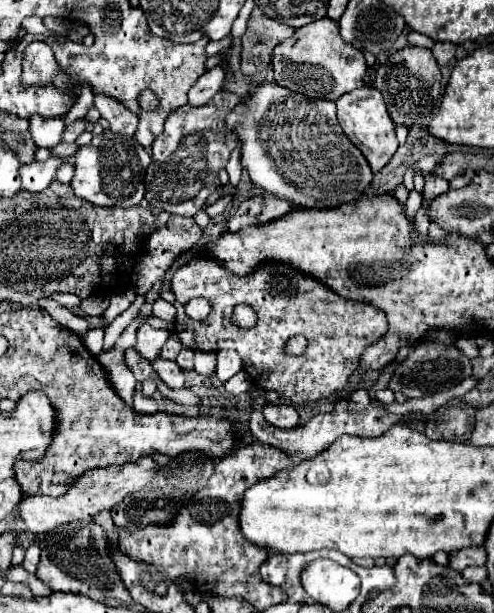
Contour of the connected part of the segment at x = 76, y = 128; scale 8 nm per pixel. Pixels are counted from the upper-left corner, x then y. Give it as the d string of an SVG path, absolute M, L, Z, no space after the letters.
M86 118L74 120L72 124L68 124L68 126L66 126L66 132L64 132L64 142L74 142L74 140L86 130L86 124L88 124Z

